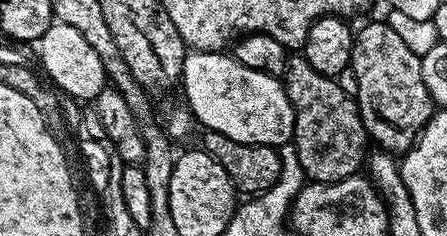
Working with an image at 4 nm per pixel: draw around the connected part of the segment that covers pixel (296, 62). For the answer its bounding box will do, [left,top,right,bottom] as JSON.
[283,55,367,182]

